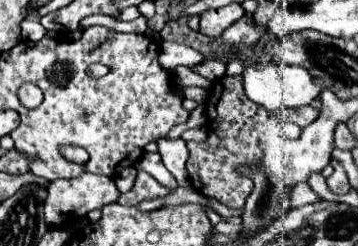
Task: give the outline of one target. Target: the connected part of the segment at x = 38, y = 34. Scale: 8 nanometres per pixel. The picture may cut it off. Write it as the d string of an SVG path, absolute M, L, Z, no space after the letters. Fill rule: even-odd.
M27 17L21 23L23 29L23 39L31 39L31 41L39 41L41 37L45 37L45 27L39 23L39 17Z

